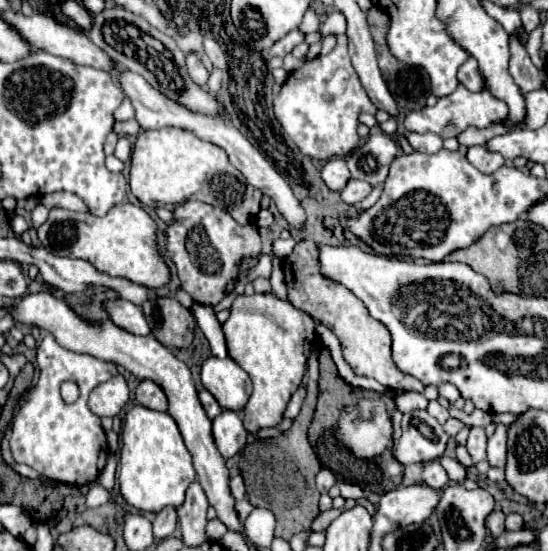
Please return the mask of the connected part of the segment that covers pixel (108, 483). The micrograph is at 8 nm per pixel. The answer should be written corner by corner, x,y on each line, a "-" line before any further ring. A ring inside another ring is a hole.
110,453
110,457
108,457
108,463
106,463
106,467
104,467
104,471
100,473
100,477
98,477
98,485
102,485
110,495
112,495
112,491
114,491
114,473
116,473
116,457
114,457
114,453

